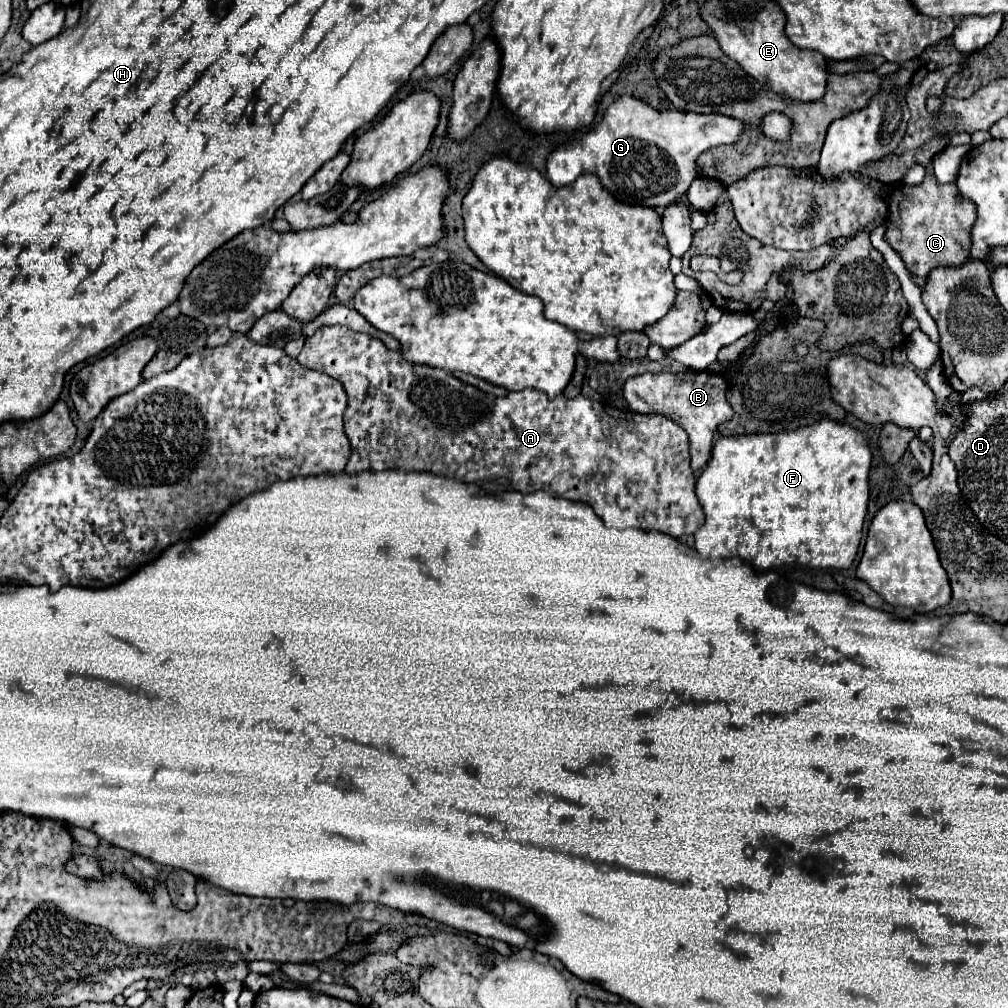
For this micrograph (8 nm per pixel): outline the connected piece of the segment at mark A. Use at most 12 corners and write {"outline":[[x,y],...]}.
{"outline":[[323,327],[347,473],[507,477],[675,539],[705,523],[669,417],[479,391]]}

